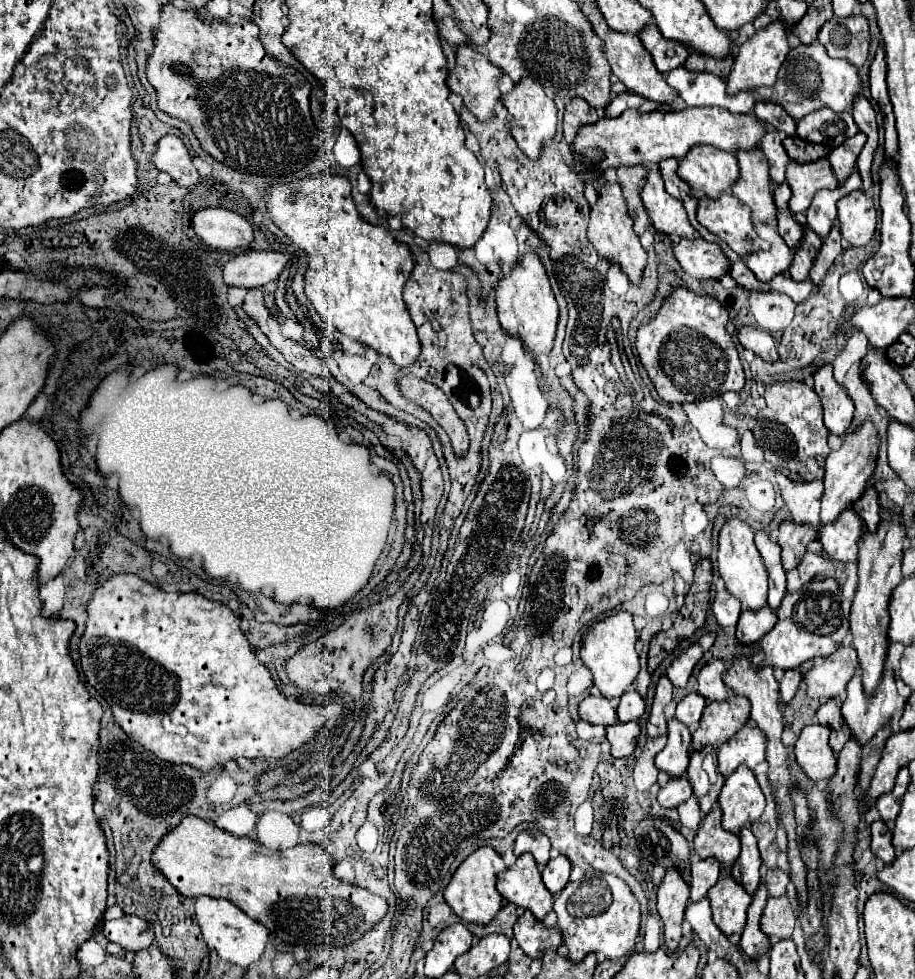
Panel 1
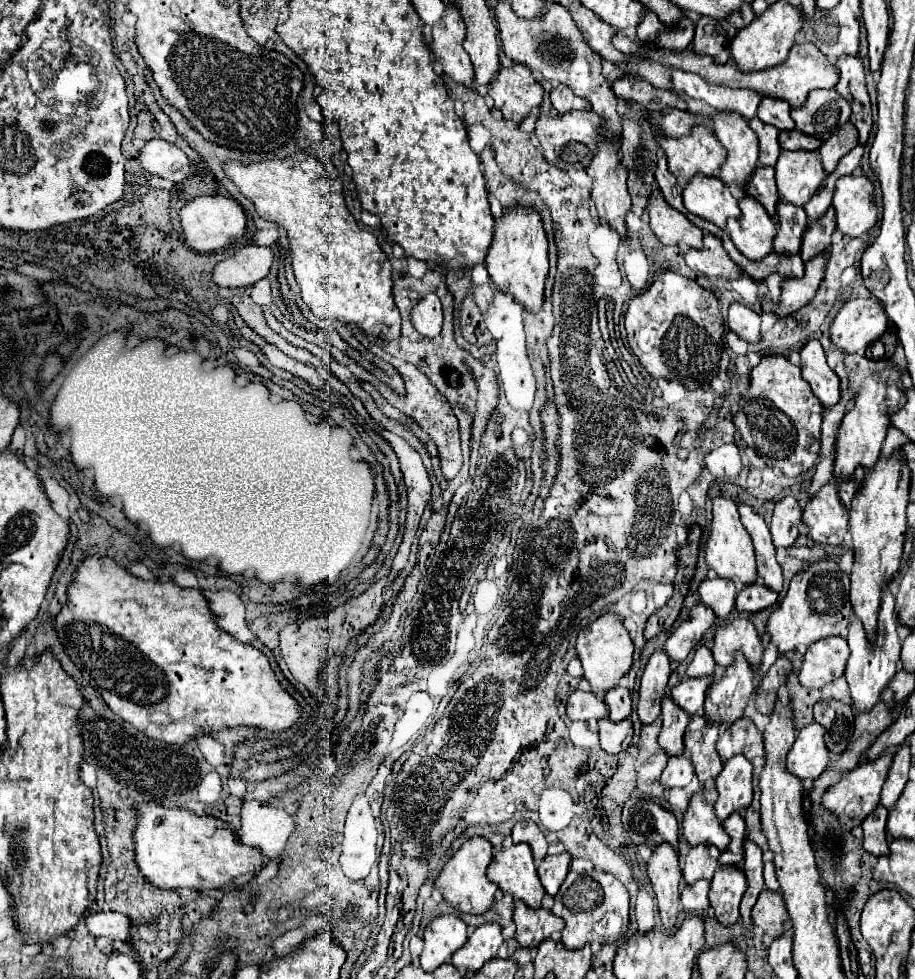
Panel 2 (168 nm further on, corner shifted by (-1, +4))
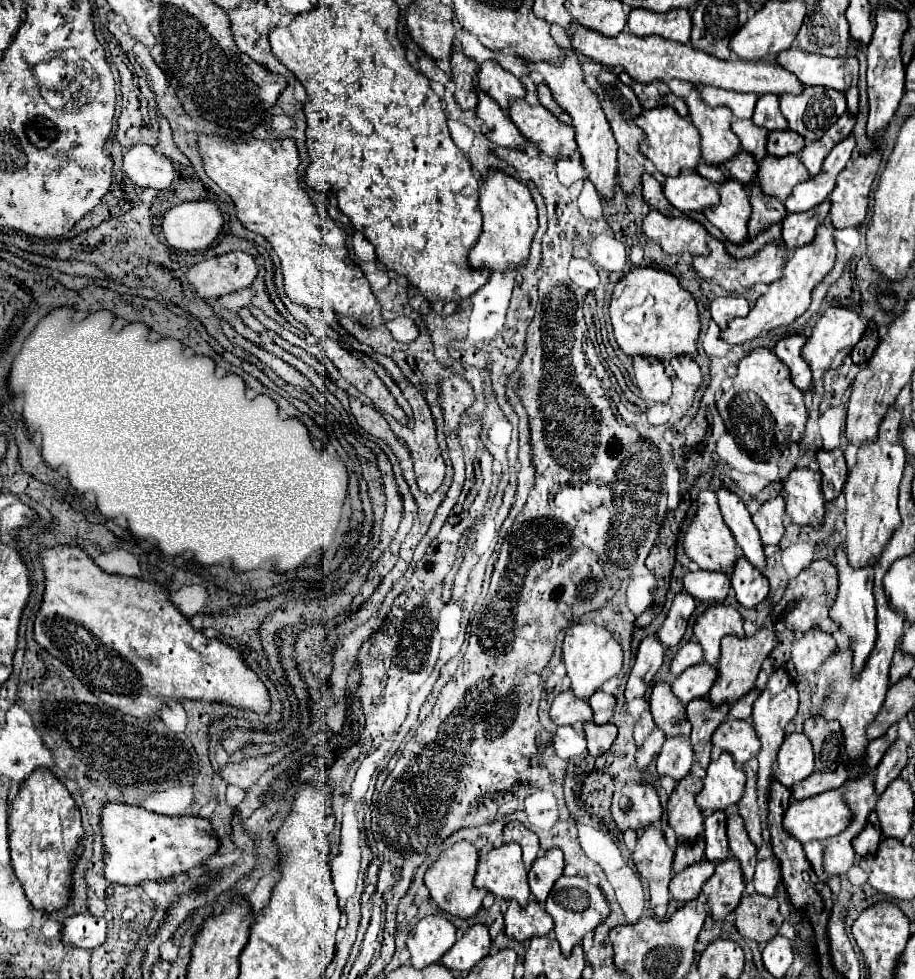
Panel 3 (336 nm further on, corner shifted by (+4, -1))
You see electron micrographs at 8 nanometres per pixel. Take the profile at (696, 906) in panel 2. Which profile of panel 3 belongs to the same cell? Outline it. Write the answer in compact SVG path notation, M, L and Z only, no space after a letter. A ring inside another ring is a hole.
M707 859L699 861L699 865L689 865L687 869L683 869L683 873L675 873L671 877L671 883L669 883L671 895L679 903L697 899L703 883L713 875L713 871L715 871L715 863Z

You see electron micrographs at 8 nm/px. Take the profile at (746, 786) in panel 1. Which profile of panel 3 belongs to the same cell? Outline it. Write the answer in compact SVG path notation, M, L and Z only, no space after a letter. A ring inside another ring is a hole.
M721 753L707 767L703 789L697 793L697 805L703 815L711 815L717 809L727 809L739 803L745 789L745 771L739 769L729 753Z

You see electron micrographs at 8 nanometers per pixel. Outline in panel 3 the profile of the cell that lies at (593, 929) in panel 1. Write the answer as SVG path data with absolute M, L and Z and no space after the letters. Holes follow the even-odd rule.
M561 875L555 881L555 885L553 885L553 889L551 889L551 893L549 893L547 901L545 901L545 911L553 917L553 923L555 923L553 931L557 935L563 957L571 955L571 949L581 943L581 939L583 939L583 935L587 931L593 931L599 923L605 921L605 917L609 915L607 907L609 905L607 905L605 895L601 893L601 889L591 885L585 877Z

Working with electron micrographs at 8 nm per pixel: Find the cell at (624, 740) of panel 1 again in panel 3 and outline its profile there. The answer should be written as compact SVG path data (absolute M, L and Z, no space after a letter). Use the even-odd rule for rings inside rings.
M589 721L583 725L583 729L585 729L585 739L587 739L587 751L593 757L607 753L617 737L617 727L613 723L595 725L593 721Z

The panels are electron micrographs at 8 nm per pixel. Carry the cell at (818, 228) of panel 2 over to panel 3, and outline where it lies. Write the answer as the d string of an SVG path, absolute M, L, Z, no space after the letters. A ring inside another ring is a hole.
M829 201L815 205L807 213L787 213L781 221L783 225L783 243L793 251L799 245L807 245L815 237L815 227L825 221L829 213Z

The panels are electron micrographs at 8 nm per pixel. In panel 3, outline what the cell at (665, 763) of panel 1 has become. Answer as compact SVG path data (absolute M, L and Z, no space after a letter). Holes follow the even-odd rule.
M655 683L651 687L649 705L655 723L665 731L667 737L689 737L691 723L687 721L685 705L671 693L671 683Z

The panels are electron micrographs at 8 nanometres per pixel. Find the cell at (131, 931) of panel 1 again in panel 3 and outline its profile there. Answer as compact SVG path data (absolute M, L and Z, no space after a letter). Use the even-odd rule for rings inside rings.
M71 915L61 925L61 941L65 945L77 945L83 949L95 949L105 941L107 921L93 915Z

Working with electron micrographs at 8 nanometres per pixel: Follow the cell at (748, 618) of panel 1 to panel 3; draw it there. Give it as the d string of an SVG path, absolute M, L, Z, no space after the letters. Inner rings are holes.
M743 555L735 561L735 569L731 575L731 585L737 593L737 601L743 607L755 607L765 601L769 595L769 583L759 569L755 569Z

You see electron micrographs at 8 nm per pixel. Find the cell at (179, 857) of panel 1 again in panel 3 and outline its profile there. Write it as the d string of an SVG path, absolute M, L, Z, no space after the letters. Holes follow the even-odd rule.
M107 803L101 809L101 835L103 835L103 847L107 857L103 875L111 883L121 883L121 885L139 885L143 879L151 881L167 881L173 875L187 873L193 867L199 867L203 859L211 857L211 853L217 851L219 843L215 835L205 833L205 823L209 823L203 817L167 817L167 815L157 815L133 805L119 805L119 803Z

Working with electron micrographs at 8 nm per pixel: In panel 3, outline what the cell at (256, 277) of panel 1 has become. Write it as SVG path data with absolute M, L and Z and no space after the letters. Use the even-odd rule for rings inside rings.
M243 251L199 261L187 271L187 279L201 299L219 299L221 295L251 287L255 275L255 259Z

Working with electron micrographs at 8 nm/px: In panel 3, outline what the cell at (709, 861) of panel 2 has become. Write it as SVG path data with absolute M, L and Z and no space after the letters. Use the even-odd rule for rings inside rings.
M701 837L695 839L695 841L679 841L677 851L675 851L675 859L673 859L675 873L683 871L691 863L697 863L697 861L705 859L703 849L705 849L705 841Z

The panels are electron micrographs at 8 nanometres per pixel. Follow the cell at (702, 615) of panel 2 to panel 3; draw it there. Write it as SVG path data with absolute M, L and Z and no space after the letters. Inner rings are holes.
M681 591L681 593L677 593L673 597L671 609L667 613L667 619L663 621L663 625L657 631L657 637L659 637L659 641L665 647L679 645L679 641L683 639L687 621L689 621L689 617L691 617L693 611L695 611L695 601L693 601L693 597L689 593Z

